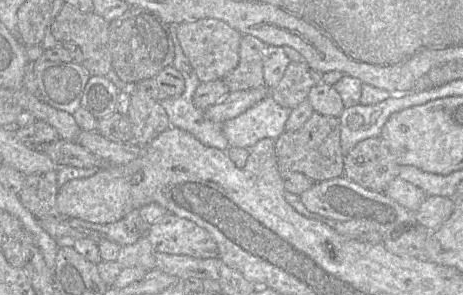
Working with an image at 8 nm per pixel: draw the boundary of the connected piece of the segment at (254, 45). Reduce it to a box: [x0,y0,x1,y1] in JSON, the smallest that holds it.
[222,35,305,92]

